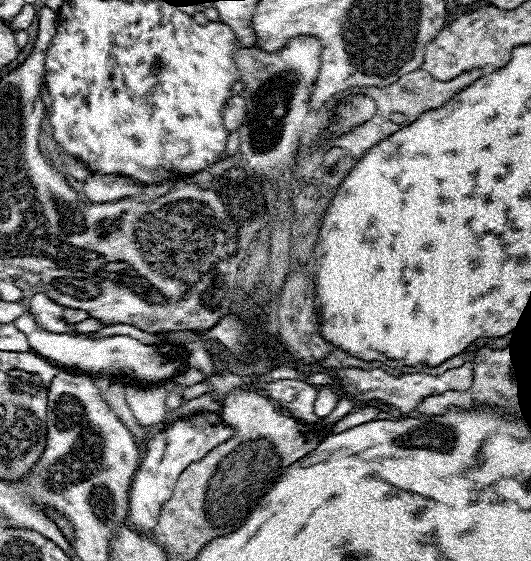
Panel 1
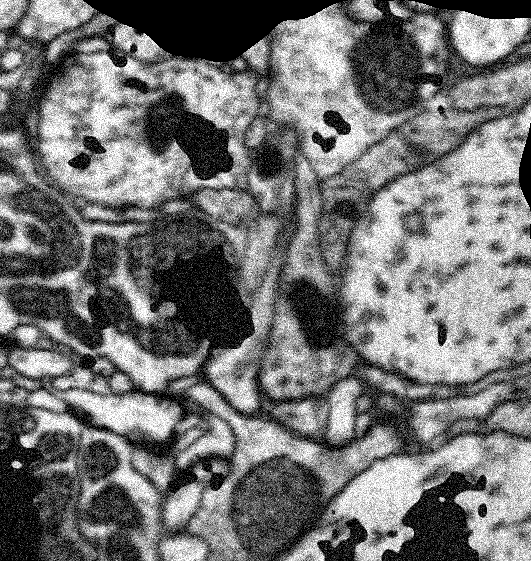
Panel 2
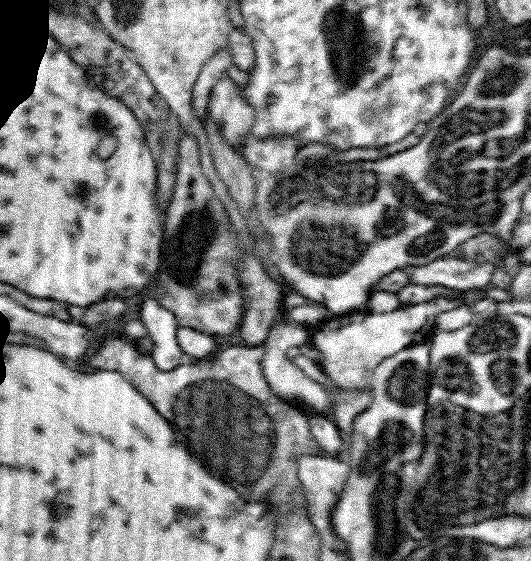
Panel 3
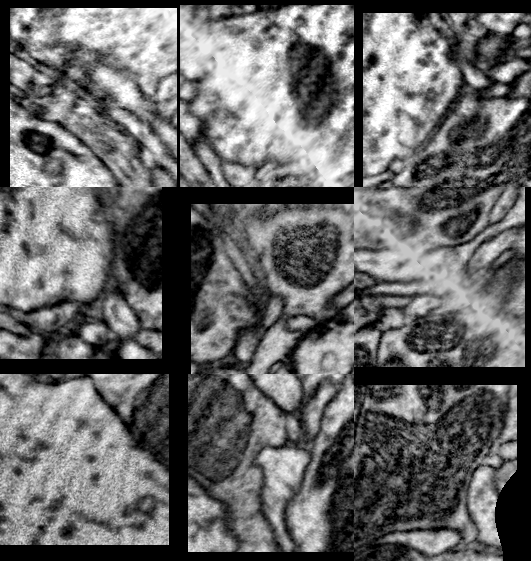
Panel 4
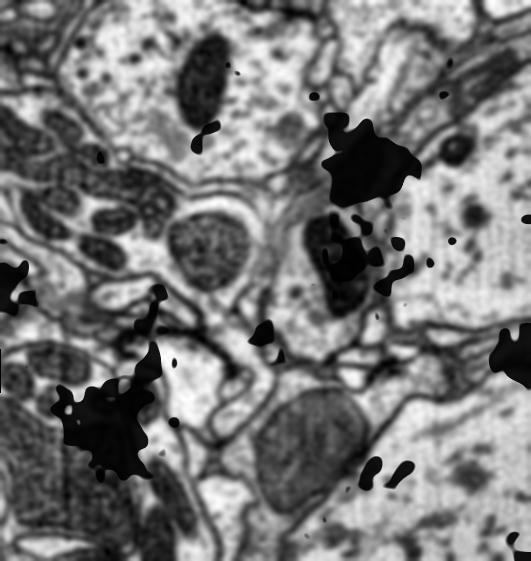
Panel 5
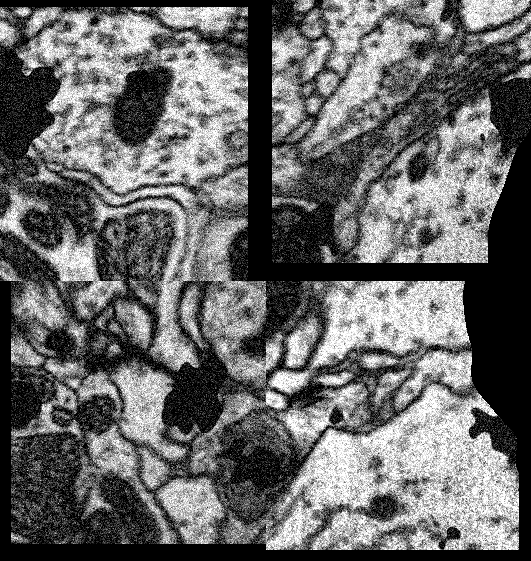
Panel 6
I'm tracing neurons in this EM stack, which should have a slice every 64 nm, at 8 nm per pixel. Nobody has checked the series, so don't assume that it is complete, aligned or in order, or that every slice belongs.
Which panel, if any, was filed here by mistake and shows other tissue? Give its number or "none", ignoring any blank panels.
none

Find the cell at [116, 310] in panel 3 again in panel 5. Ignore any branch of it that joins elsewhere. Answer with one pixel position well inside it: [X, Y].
[444, 338]

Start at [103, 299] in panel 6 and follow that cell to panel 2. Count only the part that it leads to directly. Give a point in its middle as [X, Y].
[38, 364]

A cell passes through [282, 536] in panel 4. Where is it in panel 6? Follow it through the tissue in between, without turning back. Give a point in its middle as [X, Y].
[197, 508]

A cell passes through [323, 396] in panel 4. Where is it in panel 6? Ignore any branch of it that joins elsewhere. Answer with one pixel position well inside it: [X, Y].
[156, 471]

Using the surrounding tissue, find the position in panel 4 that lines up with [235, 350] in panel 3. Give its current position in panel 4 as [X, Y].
[225, 370]

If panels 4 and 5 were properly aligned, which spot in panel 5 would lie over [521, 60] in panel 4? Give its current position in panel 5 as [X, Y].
[0, 49]

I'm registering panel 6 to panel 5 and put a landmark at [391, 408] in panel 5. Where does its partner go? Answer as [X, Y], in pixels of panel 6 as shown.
[315, 434]

